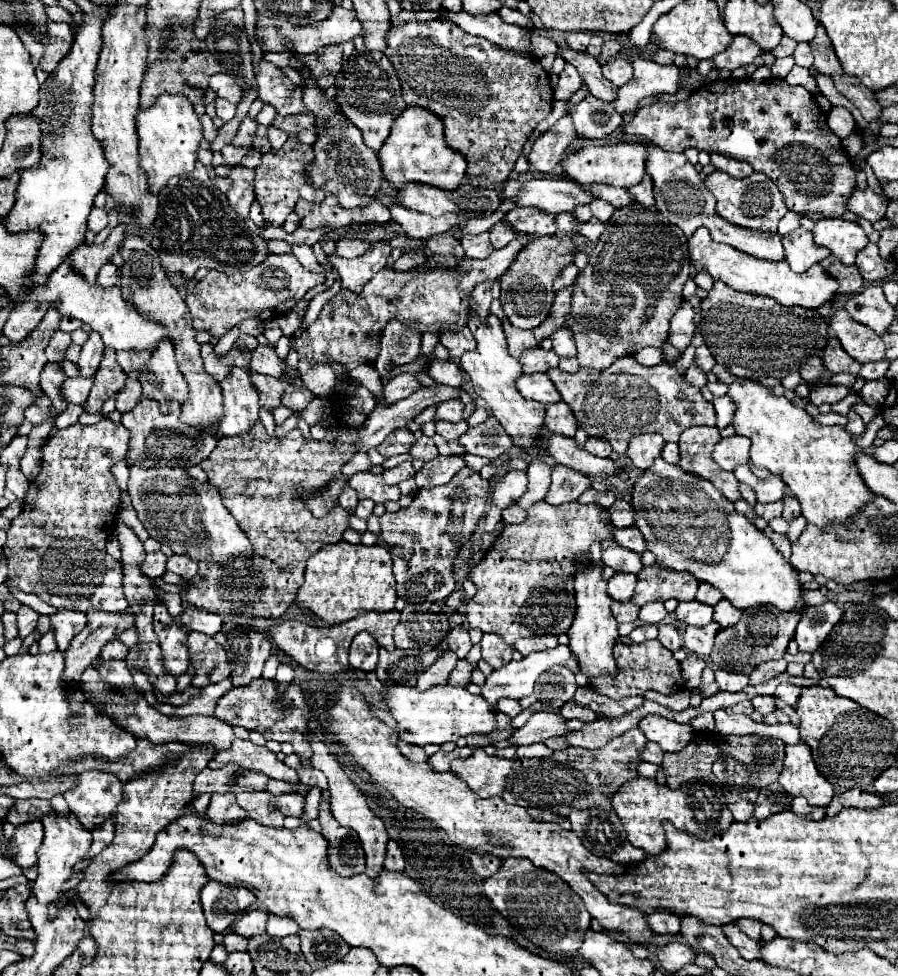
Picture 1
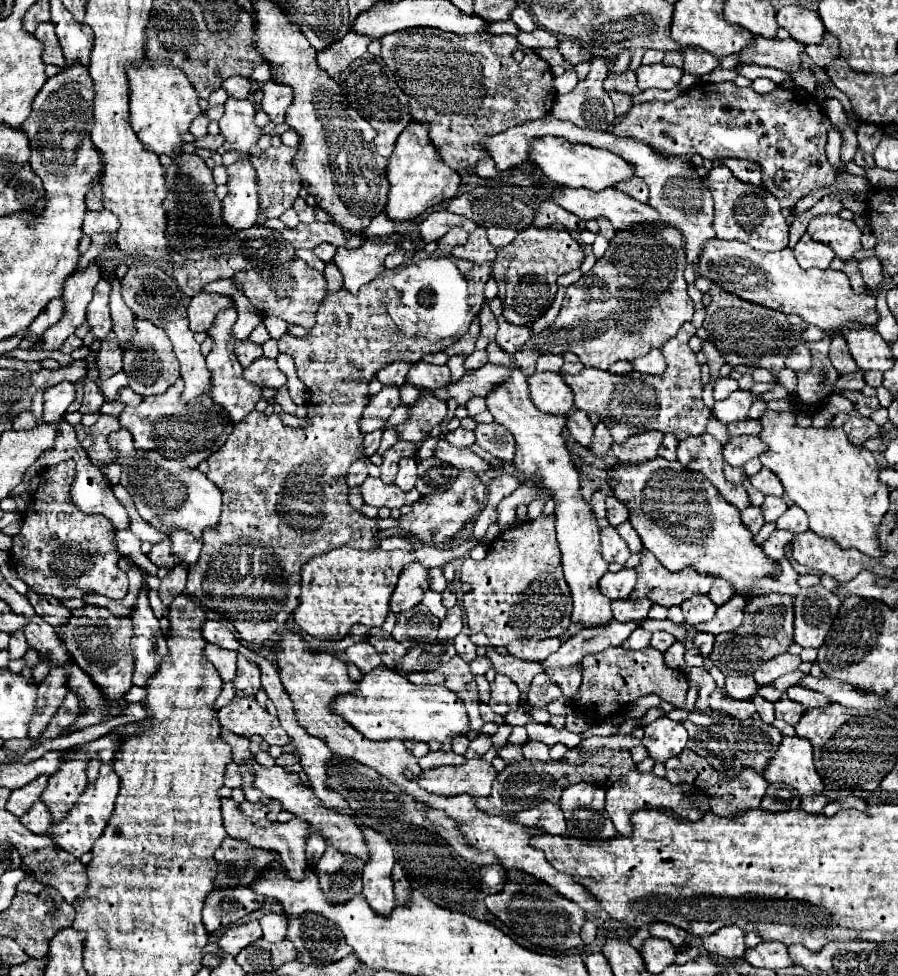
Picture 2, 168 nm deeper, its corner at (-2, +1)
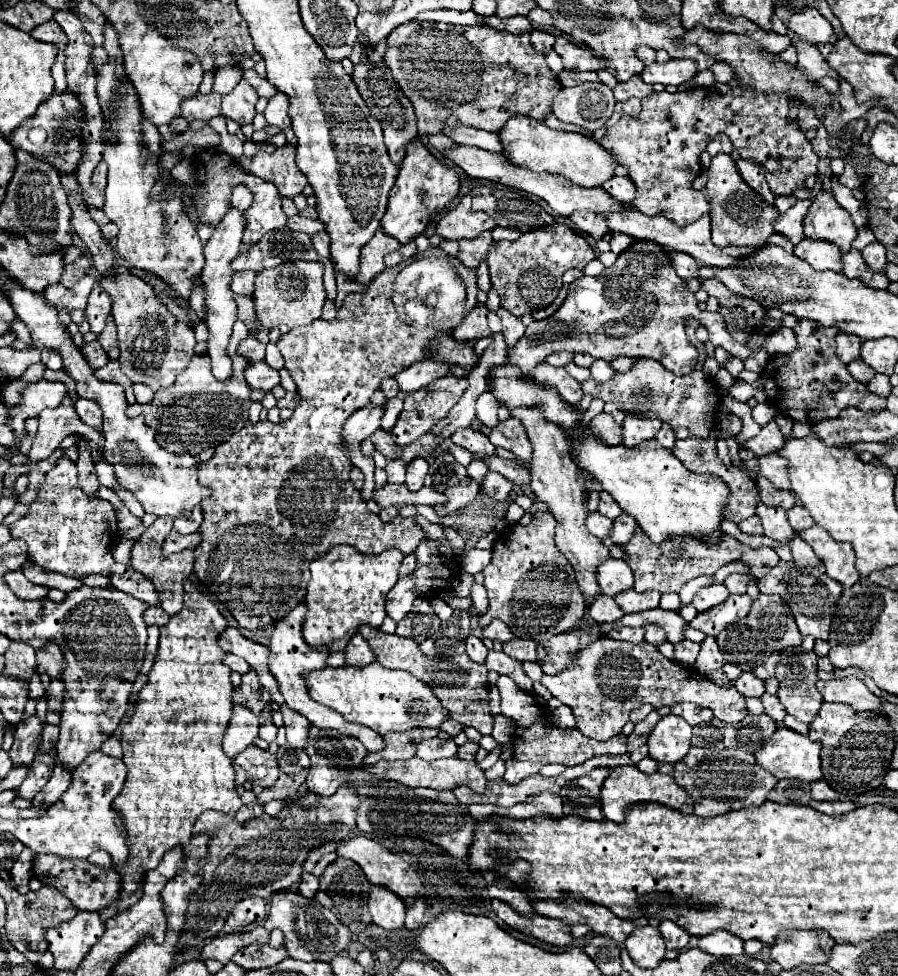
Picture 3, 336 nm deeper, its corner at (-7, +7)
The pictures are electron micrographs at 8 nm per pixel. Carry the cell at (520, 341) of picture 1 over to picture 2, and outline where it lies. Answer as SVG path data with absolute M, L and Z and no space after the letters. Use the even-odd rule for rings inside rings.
M498 317L498 335L496 335L496 343L510 355L514 355L518 351L518 347L530 339L530 329L528 327L516 327L512 323L508 323L504 317Z

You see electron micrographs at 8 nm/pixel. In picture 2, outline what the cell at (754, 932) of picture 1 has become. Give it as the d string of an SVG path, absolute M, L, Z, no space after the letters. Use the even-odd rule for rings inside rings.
M736 925L722 927L716 933L704 937L702 945L710 955L718 955L722 959L736 959L744 955L744 933Z

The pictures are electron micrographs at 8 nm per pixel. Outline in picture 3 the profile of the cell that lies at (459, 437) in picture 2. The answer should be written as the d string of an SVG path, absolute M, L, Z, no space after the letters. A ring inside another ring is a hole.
M471 427L455 431L455 435L451 435L451 441L455 445L461 445L467 451L475 453L477 457L495 455L495 447L493 447L493 443L489 443L489 437L483 435L481 431L471 431Z

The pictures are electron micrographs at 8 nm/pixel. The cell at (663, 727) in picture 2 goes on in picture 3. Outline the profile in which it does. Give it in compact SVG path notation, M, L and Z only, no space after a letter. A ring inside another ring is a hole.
M665 715L659 719L647 739L649 757L663 763L681 761L691 747L691 725L677 715Z

